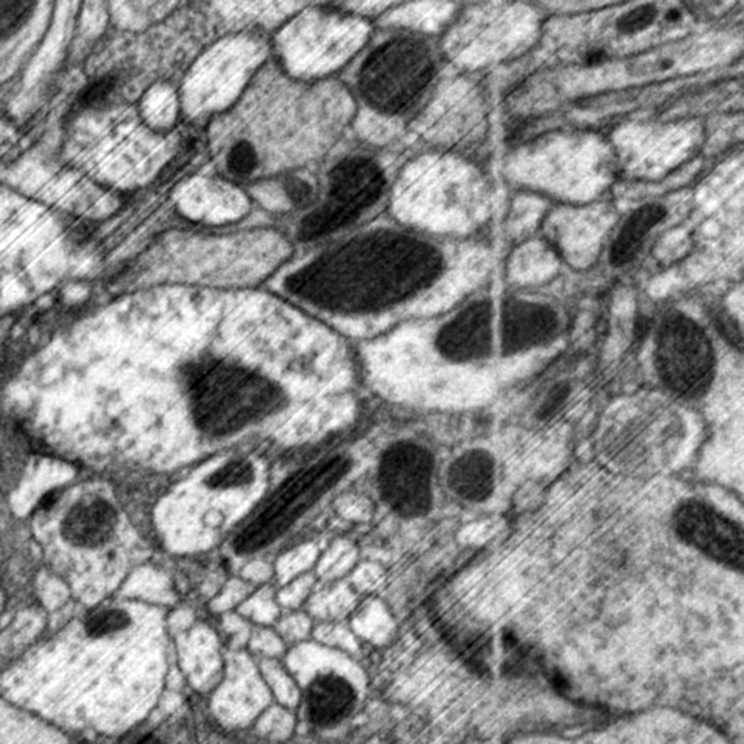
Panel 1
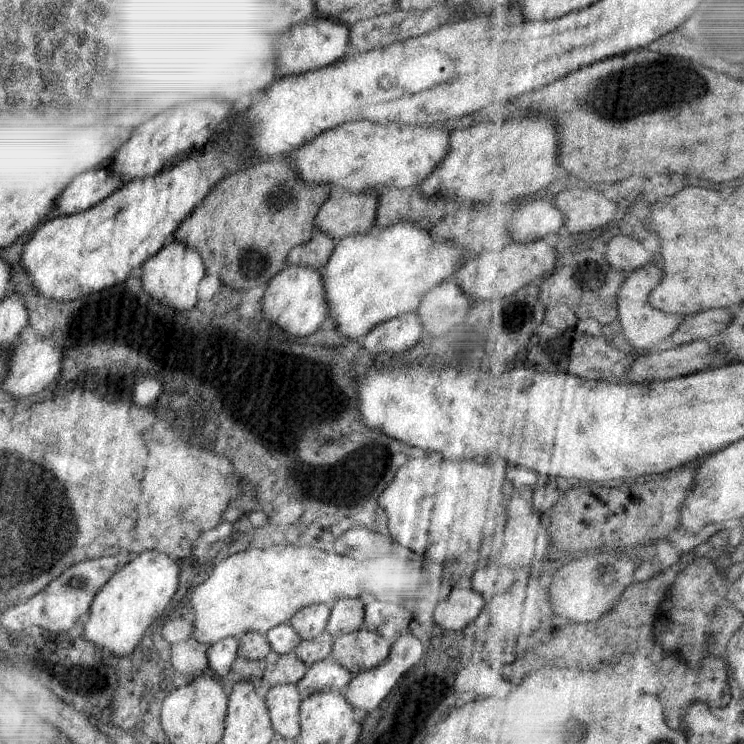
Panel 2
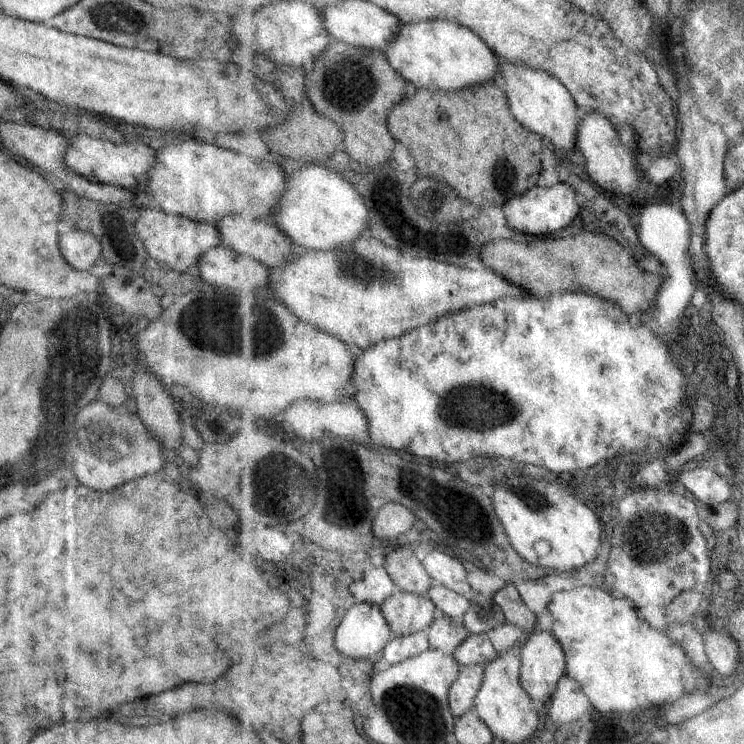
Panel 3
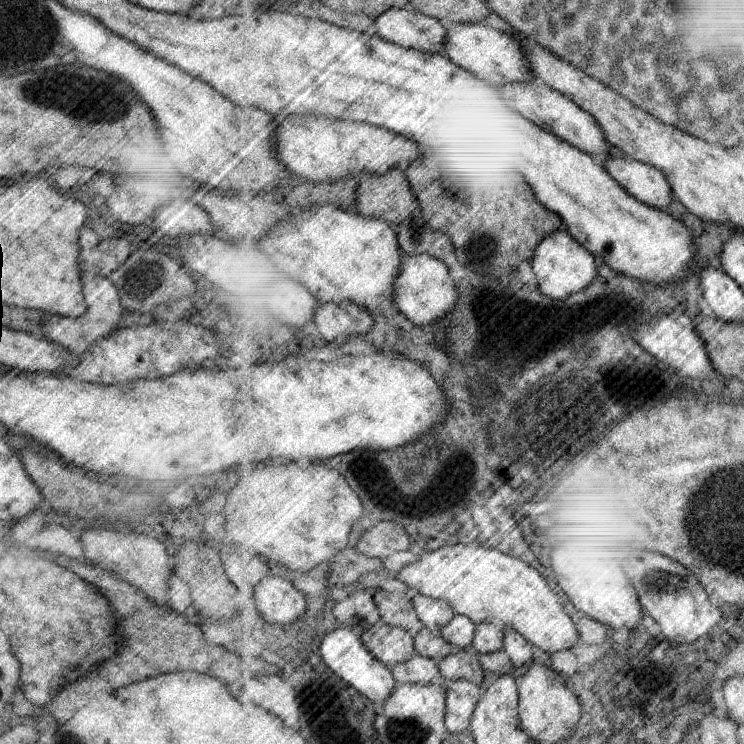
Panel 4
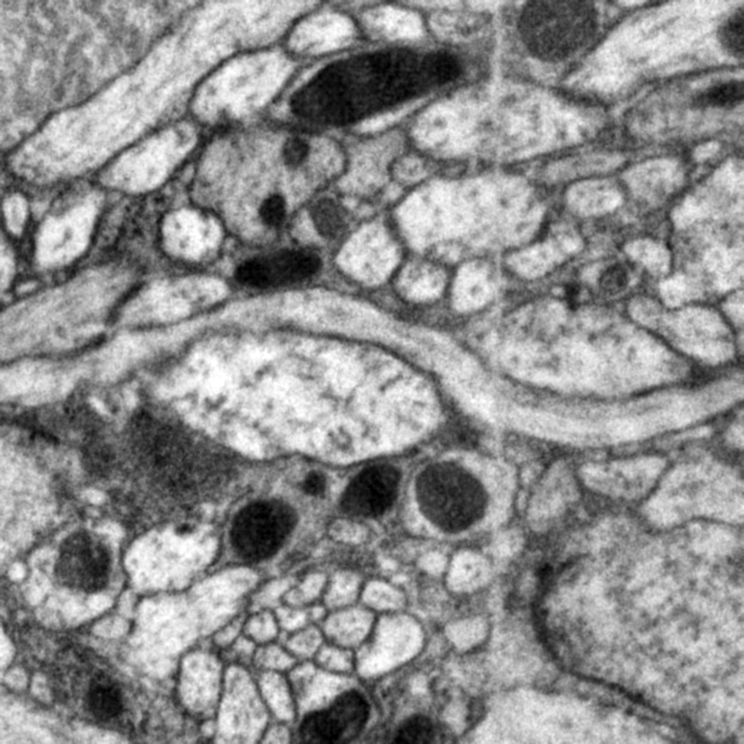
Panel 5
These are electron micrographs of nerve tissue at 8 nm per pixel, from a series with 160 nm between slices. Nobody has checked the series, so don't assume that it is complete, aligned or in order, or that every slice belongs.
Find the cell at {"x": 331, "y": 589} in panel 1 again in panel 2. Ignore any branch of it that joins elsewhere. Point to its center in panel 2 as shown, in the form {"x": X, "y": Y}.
{"x": 362, "y": 650}

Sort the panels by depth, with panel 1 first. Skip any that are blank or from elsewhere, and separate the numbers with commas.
1, 3, 5, 4, 2

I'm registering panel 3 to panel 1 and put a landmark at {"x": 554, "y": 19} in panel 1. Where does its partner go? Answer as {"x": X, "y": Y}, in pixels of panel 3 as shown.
{"x": 189, "y": 19}

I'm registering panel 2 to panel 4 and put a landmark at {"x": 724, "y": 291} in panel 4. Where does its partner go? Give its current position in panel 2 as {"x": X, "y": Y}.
{"x": 19, "y": 291}

